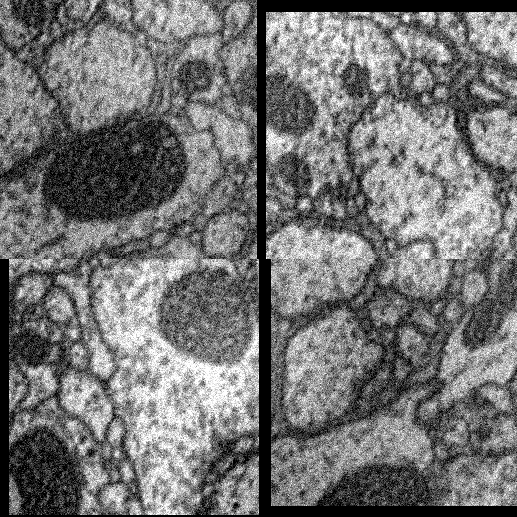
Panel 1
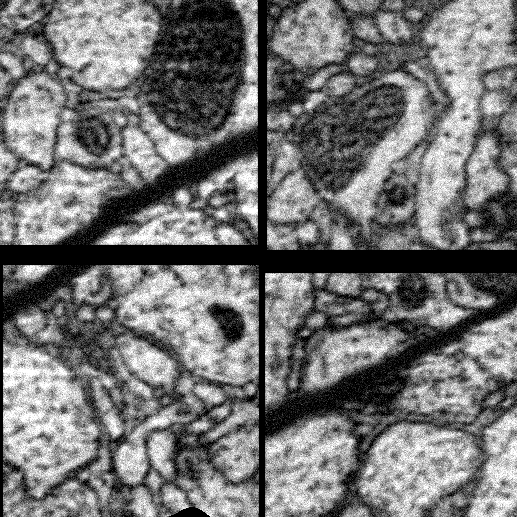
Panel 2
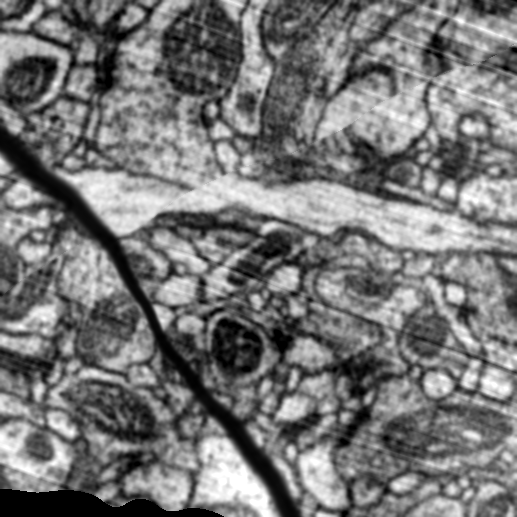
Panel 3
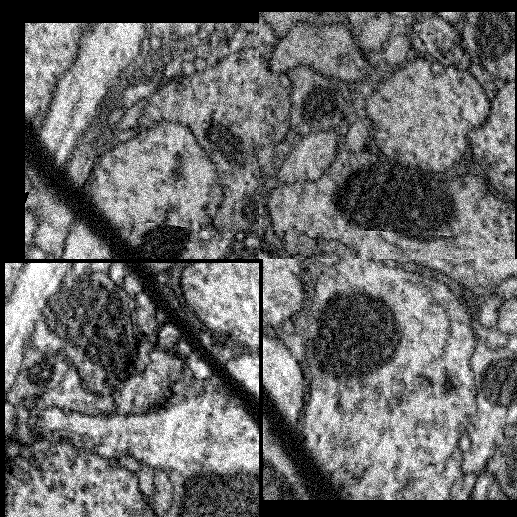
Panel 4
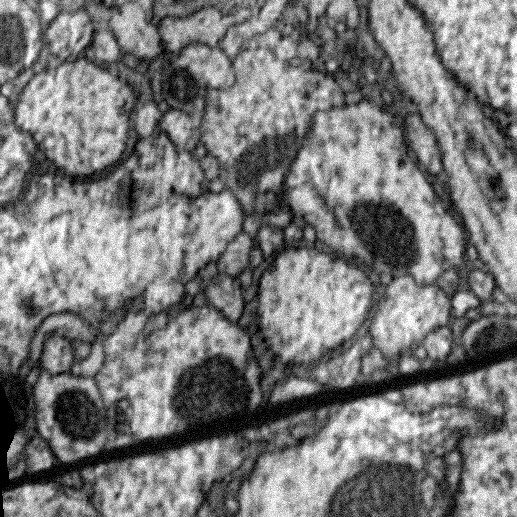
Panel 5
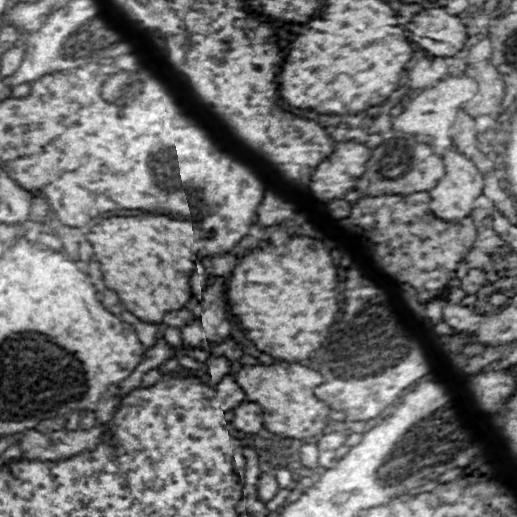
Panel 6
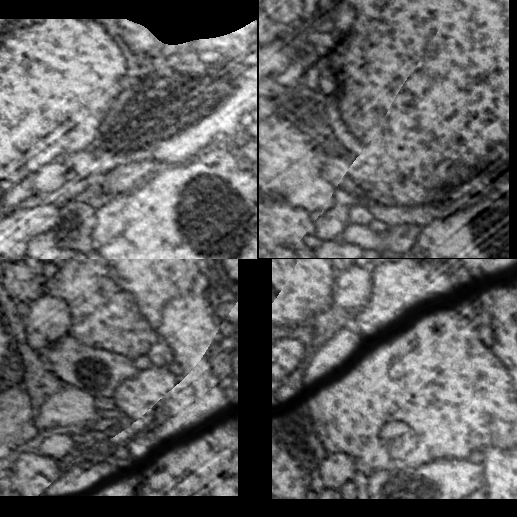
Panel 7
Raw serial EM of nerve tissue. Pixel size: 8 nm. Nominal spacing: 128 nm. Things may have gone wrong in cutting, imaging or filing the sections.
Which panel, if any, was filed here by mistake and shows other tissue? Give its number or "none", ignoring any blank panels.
3

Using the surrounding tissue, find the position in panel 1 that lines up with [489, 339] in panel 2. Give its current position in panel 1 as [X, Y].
[180, 440]

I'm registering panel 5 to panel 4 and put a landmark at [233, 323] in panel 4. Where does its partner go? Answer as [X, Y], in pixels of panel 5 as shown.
[322, 344]

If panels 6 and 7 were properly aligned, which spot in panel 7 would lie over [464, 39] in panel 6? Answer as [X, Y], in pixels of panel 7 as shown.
[16, 469]

